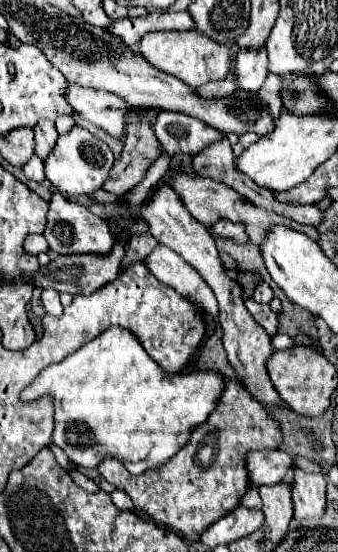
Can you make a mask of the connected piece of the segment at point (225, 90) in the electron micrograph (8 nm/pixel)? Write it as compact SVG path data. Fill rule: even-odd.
M233 72L225 80L221 80L217 84L203 84L203 86L195 88L195 94L201 96L201 98L225 98L225 96L229 96L233 92L235 92Z

